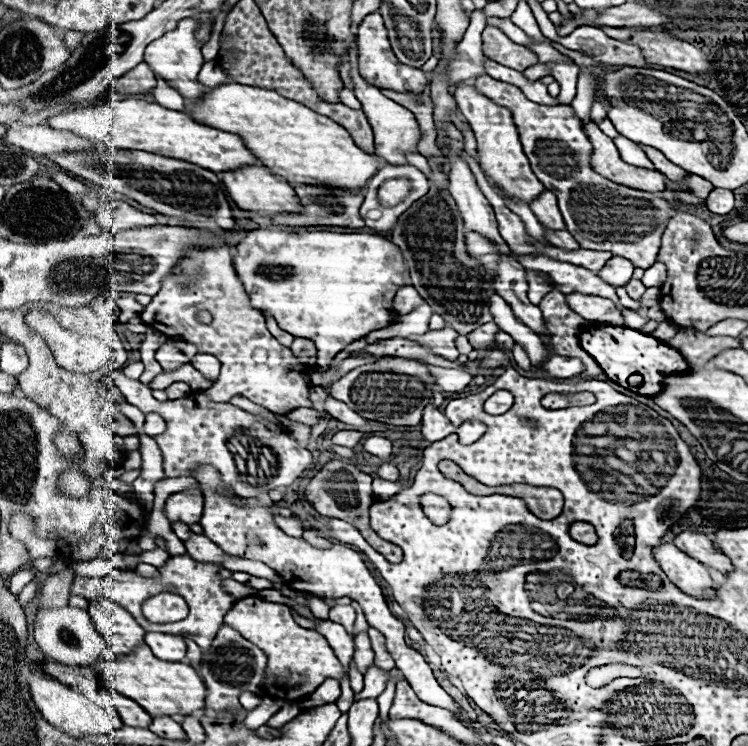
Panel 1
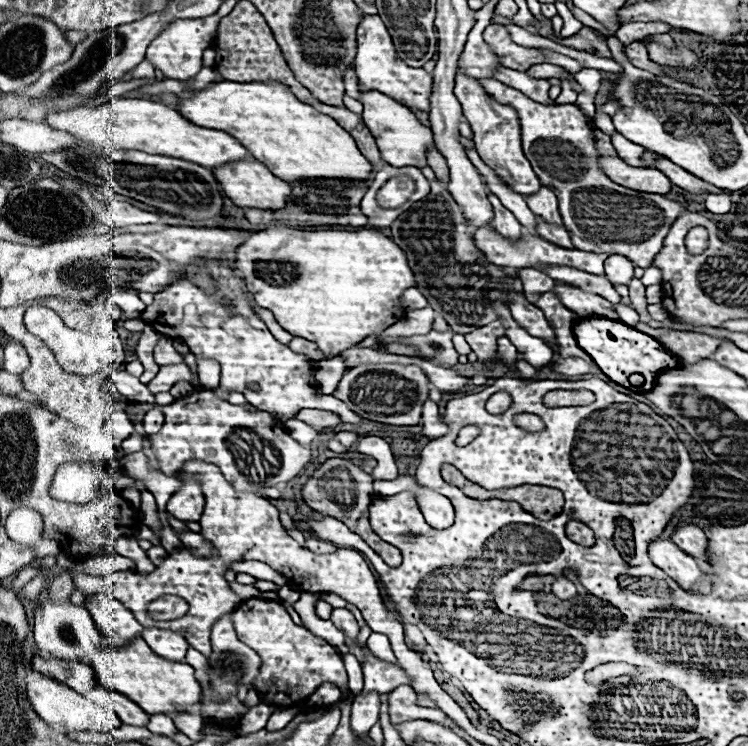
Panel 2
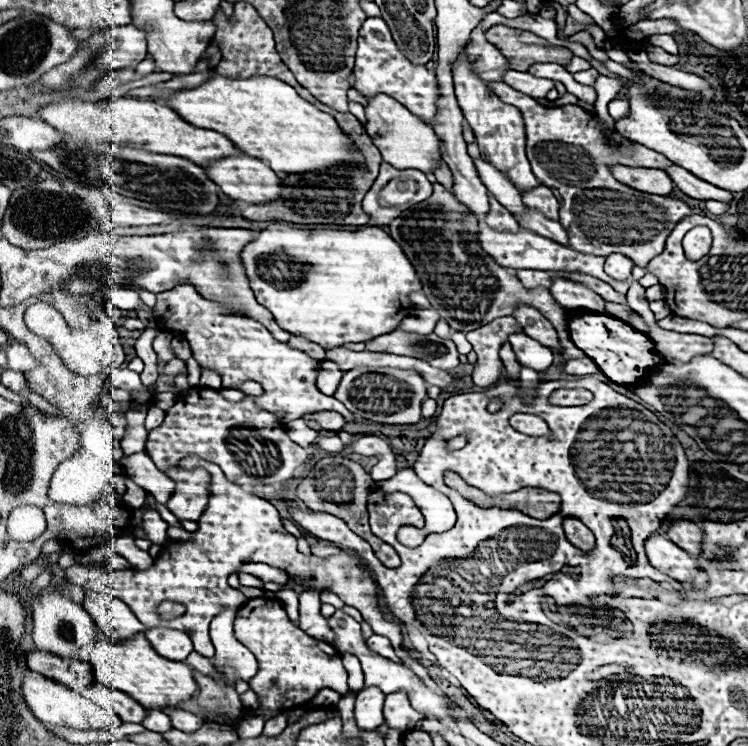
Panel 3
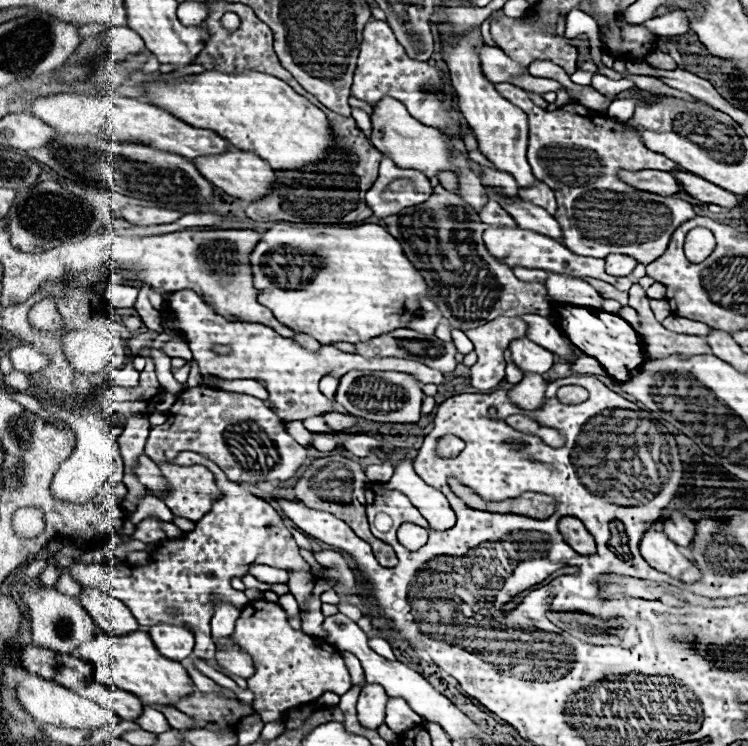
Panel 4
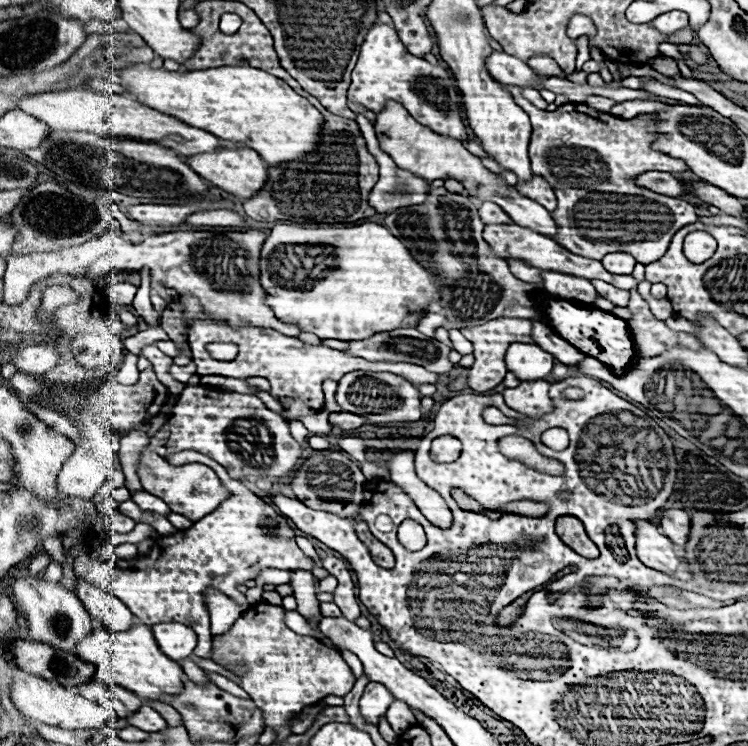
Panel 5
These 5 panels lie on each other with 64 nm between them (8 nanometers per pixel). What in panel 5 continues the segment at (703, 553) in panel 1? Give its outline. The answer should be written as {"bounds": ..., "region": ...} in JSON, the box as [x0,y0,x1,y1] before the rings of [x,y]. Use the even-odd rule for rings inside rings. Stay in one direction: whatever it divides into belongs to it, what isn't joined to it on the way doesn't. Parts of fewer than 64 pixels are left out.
{"bounds":[660,510,690,546],"region":[[[666,510],[662,520],[660,520],[660,526],[662,526],[662,532],[674,542],[674,544],[680,544],[684,546],[688,536],[690,536],[690,516],[684,512],[684,510]]]}

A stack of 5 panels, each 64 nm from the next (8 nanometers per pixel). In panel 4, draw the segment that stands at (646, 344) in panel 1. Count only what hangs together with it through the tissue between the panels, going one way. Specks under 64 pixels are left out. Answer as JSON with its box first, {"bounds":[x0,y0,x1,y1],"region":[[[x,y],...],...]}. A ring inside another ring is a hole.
{"bounds":[556,304,646,382],"region":[[[556,304],[556,314],[558,314],[558,324],[560,330],[568,336],[568,340],[580,348],[586,356],[596,358],[602,368],[606,368],[608,376],[616,382],[628,380],[638,372],[638,368],[646,362],[646,352],[642,338],[634,332],[634,328],[624,322],[620,316],[602,316],[608,312],[600,312],[594,308],[578,308],[578,306],[566,306],[566,304]]]}

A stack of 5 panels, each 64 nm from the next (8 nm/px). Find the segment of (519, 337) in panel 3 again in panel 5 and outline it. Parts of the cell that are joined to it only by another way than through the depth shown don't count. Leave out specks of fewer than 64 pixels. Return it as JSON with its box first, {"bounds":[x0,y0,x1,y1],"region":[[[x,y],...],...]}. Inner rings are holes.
{"bounds":[506,342,554,380],"region":[[[512,342],[506,352],[506,366],[518,376],[518,380],[542,380],[552,372],[554,356],[544,352],[536,344]]]}

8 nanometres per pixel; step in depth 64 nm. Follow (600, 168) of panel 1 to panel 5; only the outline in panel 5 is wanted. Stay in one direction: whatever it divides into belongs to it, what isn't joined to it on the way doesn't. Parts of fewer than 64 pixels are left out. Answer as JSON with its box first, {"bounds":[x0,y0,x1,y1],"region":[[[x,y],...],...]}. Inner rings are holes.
{"bounds":[634,172,684,196],"region":[[[642,172],[634,178],[634,182],[642,188],[648,188],[656,194],[664,196],[680,196],[684,192],[684,184],[680,184],[672,174],[668,172]]]}

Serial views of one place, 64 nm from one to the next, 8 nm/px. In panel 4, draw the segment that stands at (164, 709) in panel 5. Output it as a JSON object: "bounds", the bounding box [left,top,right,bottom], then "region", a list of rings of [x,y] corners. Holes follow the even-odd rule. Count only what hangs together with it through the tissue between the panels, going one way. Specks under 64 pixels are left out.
{"bounds":[156,706,194,730],"region":[[[156,706],[156,708],[168,718],[172,728],[176,728],[176,730],[190,730],[190,728],[194,728],[194,720],[190,720],[190,716],[186,716],[178,708],[174,708],[174,706]]]}

